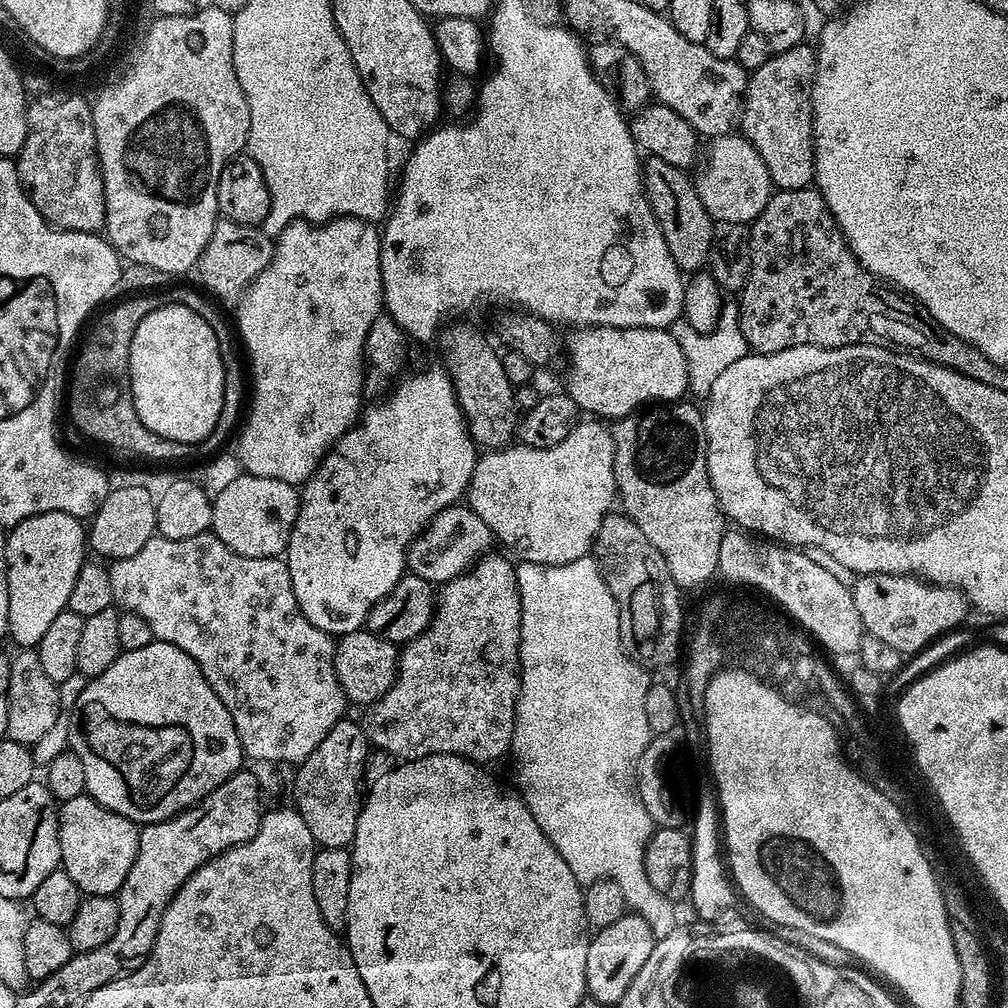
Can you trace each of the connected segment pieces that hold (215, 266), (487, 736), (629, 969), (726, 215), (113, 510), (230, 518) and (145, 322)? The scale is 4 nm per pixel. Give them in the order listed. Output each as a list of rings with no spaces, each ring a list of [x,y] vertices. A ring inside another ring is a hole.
[[[223,218],[217,219],[214,234],[210,234],[210,242],[206,242],[206,250],[202,250],[200,261],[195,266],[195,271],[200,272],[200,280],[204,283],[203,291],[219,301],[221,305],[239,304],[246,289],[254,282],[254,278],[258,278],[258,274],[266,270],[272,257],[273,247],[273,237],[267,236],[263,227],[239,224]]]
[[[489,554],[481,556],[471,569],[463,576],[454,578],[449,584],[443,585],[438,592],[436,615],[433,616],[430,626],[422,630],[422,634],[415,636],[409,644],[399,649],[400,665],[396,668],[396,681],[382,694],[380,700],[375,700],[367,705],[368,712],[362,719],[362,727],[368,735],[368,743],[373,749],[381,748],[392,756],[397,756],[397,761],[417,760],[423,756],[433,756],[448,752],[452,756],[465,756],[468,760],[475,760],[481,766],[491,765],[491,760],[499,756],[507,757],[512,746],[512,735],[516,725],[516,703],[520,697],[520,619],[522,618],[522,606],[518,594],[518,582],[516,581],[516,564],[508,561],[504,556]]]
[[[625,914],[618,922],[610,922],[610,926],[599,929],[589,939],[586,950],[587,995],[600,1004],[616,1005],[622,994],[626,994],[630,982],[634,982],[638,970],[646,966],[646,958],[650,958],[657,939],[648,923],[635,914]]]
[[[742,134],[717,136],[709,144],[712,145],[709,148],[707,145],[702,167],[694,176],[702,206],[706,206],[713,221],[751,225],[758,214],[766,210],[766,202],[773,194],[772,173],[769,172],[762,154],[758,154],[758,150],[754,150],[754,146]]]
[[[124,484],[121,488],[113,487],[106,494],[106,502],[98,506],[98,510],[92,517],[86,528],[86,540],[100,557],[105,561],[130,558],[130,554],[138,554],[146,542],[150,542],[152,536],[157,535],[156,530],[156,501],[148,488],[140,484]]]
[[[241,474],[236,477],[222,494],[218,494],[212,501],[212,527],[215,534],[234,554],[242,554],[246,558],[270,558],[271,556],[283,557],[288,550],[290,534],[294,530],[294,522],[298,522],[300,509],[300,492],[297,485],[282,482],[278,478],[262,478]]]
[[[164,302],[158,310],[150,310],[150,314],[138,322],[138,330],[134,330],[134,338],[130,342],[126,371],[138,418],[142,418],[144,425],[154,430],[154,434],[164,440],[199,445],[210,430],[214,430],[223,402],[224,363],[221,347],[206,318],[198,318],[198,314],[194,314],[194,310],[186,310],[186,306]]]

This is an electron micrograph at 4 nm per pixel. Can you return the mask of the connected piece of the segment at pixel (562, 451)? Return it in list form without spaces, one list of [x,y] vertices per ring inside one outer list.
[[[586,420],[577,423],[574,431],[566,436],[558,446],[538,448],[530,447],[525,444],[511,444],[506,448],[491,449],[483,453],[476,461],[474,474],[468,484],[466,493],[466,504],[470,507],[488,526],[491,528],[493,537],[512,550],[523,563],[542,564],[542,565],[566,565],[567,562],[577,561],[578,558],[587,555],[595,545],[596,534],[601,528],[605,517],[611,511],[611,504],[616,500],[618,489],[616,487],[616,474],[614,472],[614,458],[616,451],[613,446],[611,431],[607,425],[598,420]]]

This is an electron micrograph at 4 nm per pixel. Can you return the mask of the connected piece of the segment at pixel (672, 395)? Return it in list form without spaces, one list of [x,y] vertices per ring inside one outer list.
[[[580,326],[566,340],[566,360],[572,369],[568,372],[566,391],[581,413],[603,418],[608,422],[630,416],[653,402],[680,402],[689,391],[687,362],[682,347],[667,328],[611,328],[610,326]]]

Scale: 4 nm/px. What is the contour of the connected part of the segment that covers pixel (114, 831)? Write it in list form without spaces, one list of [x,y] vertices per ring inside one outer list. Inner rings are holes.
[[[82,795],[59,805],[60,863],[84,896],[116,896],[138,854],[140,828],[130,818],[112,812],[94,797]]]

